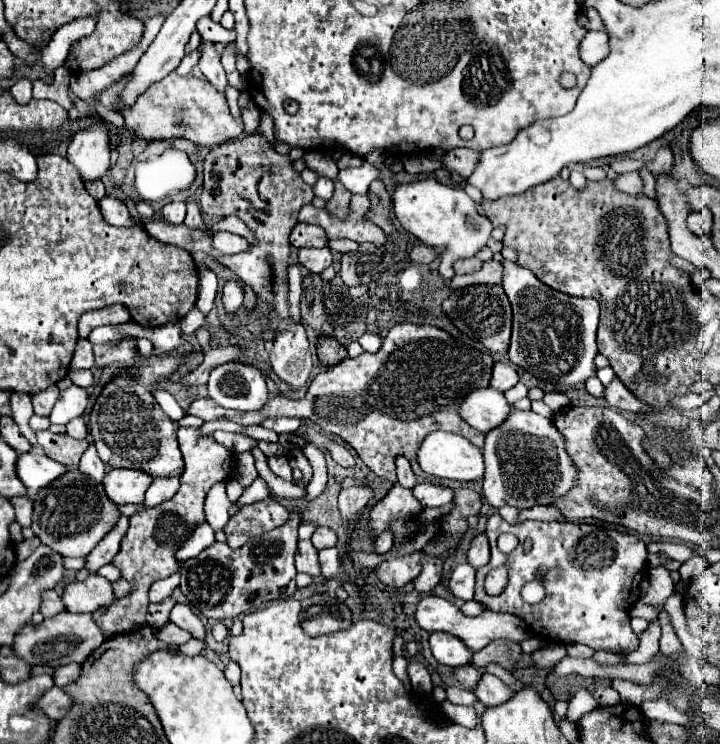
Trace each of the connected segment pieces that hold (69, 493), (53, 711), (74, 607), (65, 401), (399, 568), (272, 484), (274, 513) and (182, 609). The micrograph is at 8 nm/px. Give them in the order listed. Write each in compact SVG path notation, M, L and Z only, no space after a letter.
M69 470L55 484L47 484L43 492L37 492L33 504L33 524L31 530L41 540L41 544L69 558L85 558L95 544L117 524L119 512L103 490L101 482L91 480L83 472Z
M53 686L49 692L45 692L39 700L37 700L37 708L43 710L51 720L61 720L67 710L71 708L71 696L67 696L61 688Z
M91 574L83 582L71 582L65 586L63 604L69 612L93 612L99 606L109 606L115 596L111 582L99 574Z
M71 384L69 388L61 390L59 400L57 400L53 412L49 414L49 420L51 420L51 424L67 424L69 420L81 416L85 412L87 404L89 404L87 390Z
M413 552L405 558L383 560L379 564L379 580L391 588L403 588L405 584L413 582L421 572L421 552Z
M255 448L255 450L251 450L251 452L253 452L253 456L255 456L259 476L267 482L267 486L271 488L271 492L273 492L277 498L281 498L281 500L297 500L297 498L305 498L305 496L307 496L307 488L301 488L301 486L297 486L297 484L293 484L293 482L287 482L287 480L275 476L275 474L271 472L271 468L267 466L267 456L265 456L259 448Z
M265 498L249 506L243 506L233 518L229 518L223 532L227 536L229 548L241 548L251 536L269 532L281 526L287 518L289 512L281 502Z
M177 604L171 610L171 622L177 624L179 628L187 630L193 638L205 642L205 626L203 626L201 618L187 604Z

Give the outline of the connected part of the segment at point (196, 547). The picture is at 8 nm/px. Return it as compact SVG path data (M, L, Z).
M207 522L199 524L199 528L195 528L195 532L191 532L191 536L187 536L187 544L183 544L183 548L179 548L179 562L195 558L199 552L203 552L213 542L215 542L213 528Z

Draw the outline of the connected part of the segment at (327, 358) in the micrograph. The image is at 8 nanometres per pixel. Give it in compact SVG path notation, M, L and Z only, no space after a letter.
M323 336L317 342L317 356L325 366L333 366L333 364L341 362L343 358L347 358L347 350L335 338Z

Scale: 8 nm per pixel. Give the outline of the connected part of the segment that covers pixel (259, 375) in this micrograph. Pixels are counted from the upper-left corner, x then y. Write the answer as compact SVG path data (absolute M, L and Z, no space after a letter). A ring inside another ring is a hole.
M227 362L211 370L209 398L223 408L261 410L267 402L265 374L257 366Z

